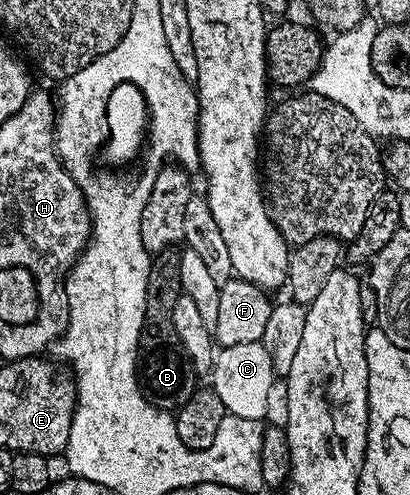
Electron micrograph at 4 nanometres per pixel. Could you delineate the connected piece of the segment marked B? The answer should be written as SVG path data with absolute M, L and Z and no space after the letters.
M177 247L162 249L150 260L141 343L137 350L137 376L141 382L141 392L151 404L170 411L180 409L183 403L187 403L187 399L191 399L198 384L196 381L199 381L175 331L175 299L183 296L179 279L180 262L181 249Z

